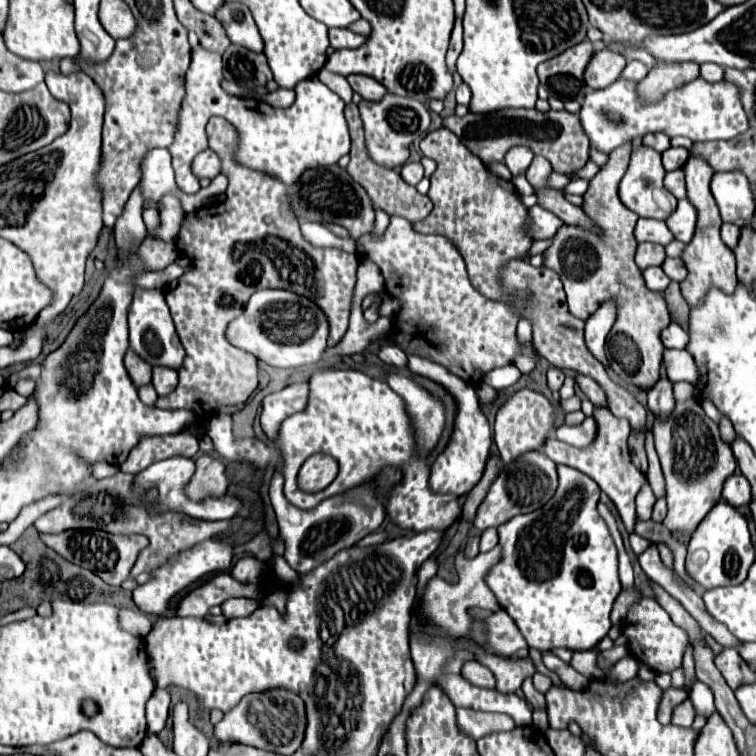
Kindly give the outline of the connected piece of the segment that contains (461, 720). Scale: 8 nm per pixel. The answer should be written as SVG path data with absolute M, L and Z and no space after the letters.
M456 708L456 722L458 722L458 728L474 740L492 732L512 730L516 726L508 714L478 712L478 710L468 710L468 708Z

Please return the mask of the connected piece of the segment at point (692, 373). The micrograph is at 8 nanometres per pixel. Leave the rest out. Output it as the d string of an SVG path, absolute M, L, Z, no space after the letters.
M664 350L664 364L672 382L698 382L698 366L688 350Z

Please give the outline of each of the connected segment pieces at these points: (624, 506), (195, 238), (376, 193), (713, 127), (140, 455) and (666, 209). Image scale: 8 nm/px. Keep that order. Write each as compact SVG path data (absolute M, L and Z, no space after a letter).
M594 410L594 418L598 422L598 442L594 442L594 446L588 446L586 450L576 450L576 448L566 446L564 442L558 442L556 438L552 438L546 444L544 454L550 460L554 460L556 464L576 468L582 474L590 476L602 488L602 492L606 492L610 496L610 500L616 504L628 532L634 534L634 528L636 528L636 522L638 522L636 496L638 496L640 488L648 482L648 478L646 478L644 472L640 472L634 466L634 462L630 458L630 452L624 454L624 448L628 446L628 436L630 436L630 424L622 418L614 418L614 414L610 410Z
M212 118L208 122L208 138L210 148L226 160L222 172L230 180L228 198L226 202L200 208L194 218L186 214L176 239L178 250L192 260L194 268L170 282L164 290L176 332L186 350L182 370L178 370L180 382L176 390L156 402L164 410L186 408L194 412L194 408L204 410L214 402L242 404L250 398L258 386L258 358L232 346L226 330L244 312L248 298L256 290L286 288L306 292L330 318L328 346L338 344L346 334L354 298L358 256L334 248L314 248L302 238L294 214L280 212L286 184L278 182L276 176L270 178L270 174L250 170L234 160L238 132L232 124Z
M348 104L344 108L346 114L346 122L350 128L350 138L352 138L352 148L350 148L350 164L348 164L348 174L354 176L354 180L358 184L362 184L366 188L366 192L370 194L374 206L382 208L384 212L392 214L392 216L402 216L410 222L418 222L422 218L426 218L432 212L432 202L428 196L418 194L418 190L410 184L406 184L400 174L394 168L386 168L386 166L378 166L370 156L368 156L368 148L366 148L366 140L364 140L364 124L358 112L356 104Z
M696 78L686 86L666 92L658 102L644 104L636 92L638 82L616 80L608 88L590 90L580 110L580 124L590 140L590 146L610 154L612 150L632 142L634 138L644 138L648 132L664 132L666 136L686 136L692 142L712 142L712 140L732 140L750 130L748 116L740 100L740 86L732 82L706 82Z
M168 434L168 436L146 436L142 438L122 462L122 472L138 474L158 460L172 456L194 456L198 450L196 438L190 434Z
M640 146L632 154L630 166L620 182L620 200L624 202L624 206L628 206L632 212L636 212L640 218L666 220L676 210L676 198L666 190L664 176L666 176L666 170L662 166L660 154L656 150Z

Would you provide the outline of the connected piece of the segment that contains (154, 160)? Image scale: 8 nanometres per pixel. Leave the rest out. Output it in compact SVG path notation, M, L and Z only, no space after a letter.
M154 148L146 154L146 162L142 162L142 194L144 200L158 202L164 194L174 192L174 168L172 156L168 148Z

